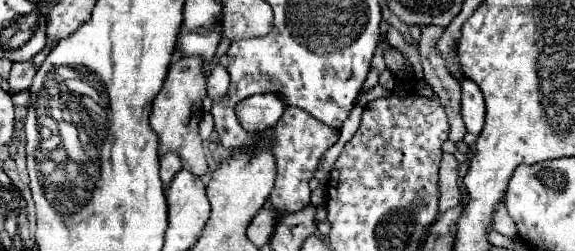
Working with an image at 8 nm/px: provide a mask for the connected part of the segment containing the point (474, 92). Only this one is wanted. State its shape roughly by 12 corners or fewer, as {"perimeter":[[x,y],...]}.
{"perimeter":[[465,80],[461,116],[467,132],[479,134],[485,124],[483,92]]}

